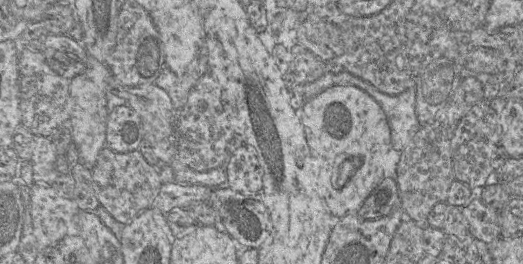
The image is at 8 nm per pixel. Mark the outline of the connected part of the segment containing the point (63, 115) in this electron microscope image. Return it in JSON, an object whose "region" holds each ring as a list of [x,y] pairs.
{"region":[[[24,48],[19,53],[19,88],[21,126],[34,135],[49,137],[57,128],[68,125],[70,119],[70,80],[53,71],[42,52]]]}

